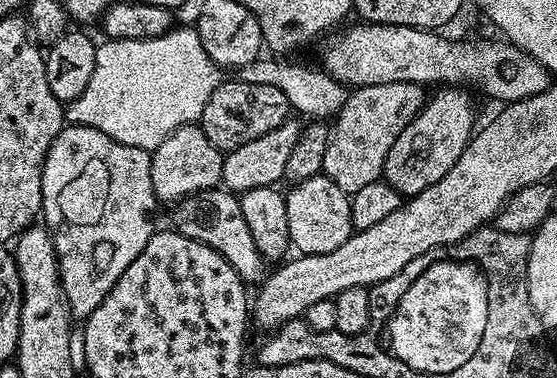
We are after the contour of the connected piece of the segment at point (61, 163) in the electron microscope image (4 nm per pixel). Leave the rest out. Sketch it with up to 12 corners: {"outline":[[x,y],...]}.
{"outline":[[69,123],[41,213],[74,318],[139,259],[150,150]]}

